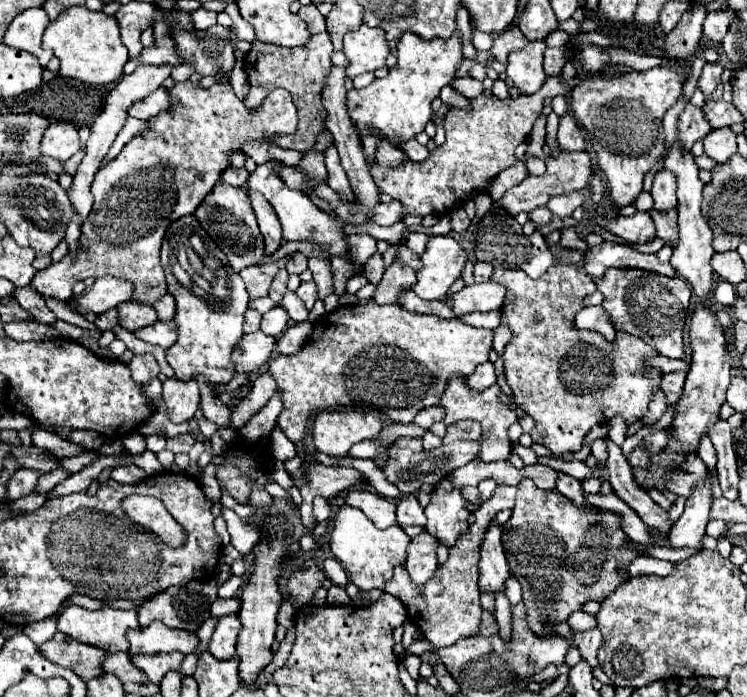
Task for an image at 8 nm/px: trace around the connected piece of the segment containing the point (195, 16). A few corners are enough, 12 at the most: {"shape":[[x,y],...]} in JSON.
{"shape":[[192,10],[192,22],[196,28],[206,28],[216,24],[216,12]]}

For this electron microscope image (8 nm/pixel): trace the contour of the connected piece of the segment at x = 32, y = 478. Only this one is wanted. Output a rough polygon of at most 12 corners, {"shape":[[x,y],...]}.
{"shape":[[16,470],[6,484],[6,500],[18,500],[34,490],[40,474]]}

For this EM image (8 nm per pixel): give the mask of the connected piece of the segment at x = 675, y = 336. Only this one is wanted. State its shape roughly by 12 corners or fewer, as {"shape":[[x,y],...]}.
{"shape":[[608,270],[596,286],[618,332],[682,358],[686,280]]}

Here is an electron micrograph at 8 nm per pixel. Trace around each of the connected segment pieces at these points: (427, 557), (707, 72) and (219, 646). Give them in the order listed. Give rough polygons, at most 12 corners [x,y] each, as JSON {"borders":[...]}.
{"borders":[[[412,538],[404,566],[416,586],[434,576],[438,542]],[[704,64],[698,80],[704,96],[710,96],[720,84],[724,68]],[[238,614],[218,620],[210,652],[218,660],[236,654],[240,632]]]}

